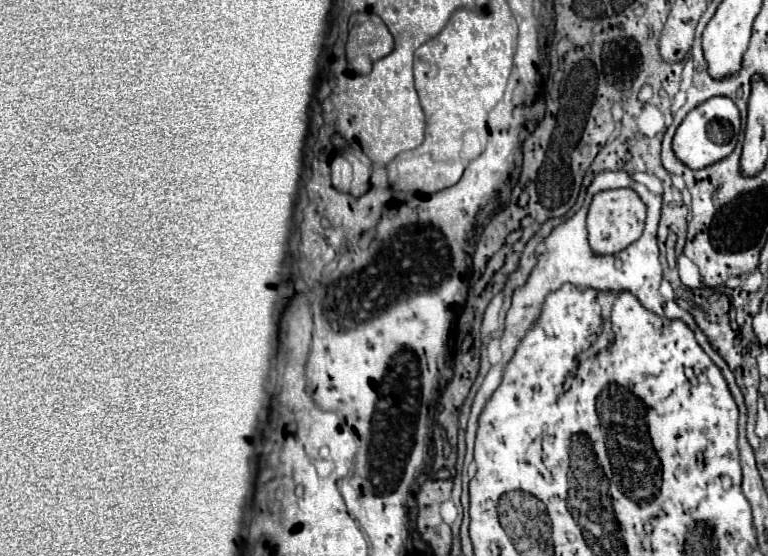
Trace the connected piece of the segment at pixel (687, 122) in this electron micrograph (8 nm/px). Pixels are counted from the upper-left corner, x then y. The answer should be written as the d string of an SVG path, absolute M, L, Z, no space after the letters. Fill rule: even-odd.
M715 96L697 108L693 108L685 120L679 124L675 136L673 136L673 152L675 156L693 170L711 166L723 158L727 158L741 134L741 124L739 124L739 110L733 104L731 98L725 96Z

